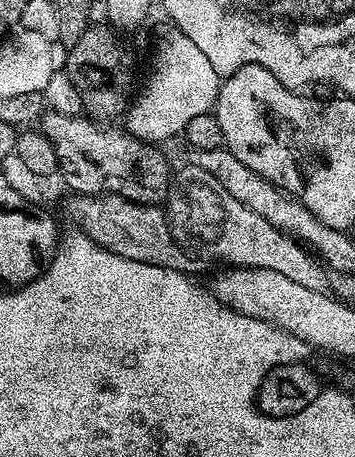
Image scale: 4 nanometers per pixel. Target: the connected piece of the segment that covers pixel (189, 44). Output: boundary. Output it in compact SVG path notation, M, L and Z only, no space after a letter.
M179 27L162 30L160 38L156 41L156 54L152 57L152 70L144 81L144 90L141 91L140 98L138 93L126 110L127 132L149 143L161 143L160 141L170 140L175 133L176 136L183 134L186 123L190 123L190 119L203 113L213 112L221 84L222 79L214 71L210 59L206 59L206 54L190 40L190 35L183 33Z

